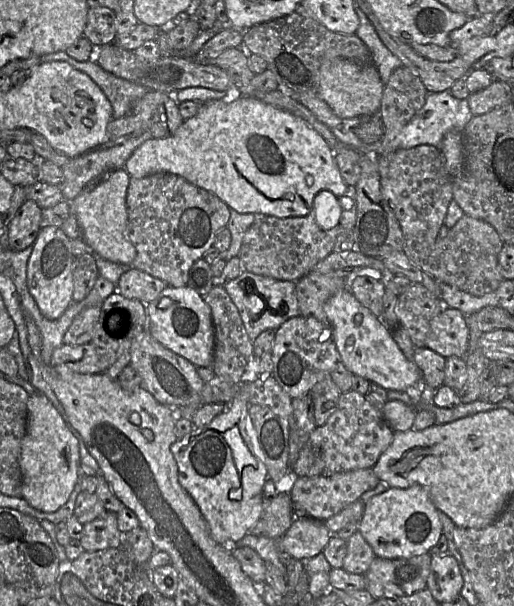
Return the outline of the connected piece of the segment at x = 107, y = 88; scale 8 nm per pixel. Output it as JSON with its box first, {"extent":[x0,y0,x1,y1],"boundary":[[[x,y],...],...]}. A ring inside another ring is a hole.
{"extent":[40,51,154,119],"boundary":[[[59,51],[41,56],[40,64],[50,61],[65,61],[77,70],[87,74],[108,98],[113,109],[113,119],[130,114],[134,103],[138,99],[143,97],[148,91],[154,91],[116,77],[103,70],[94,59],[77,61],[65,51]]]}

